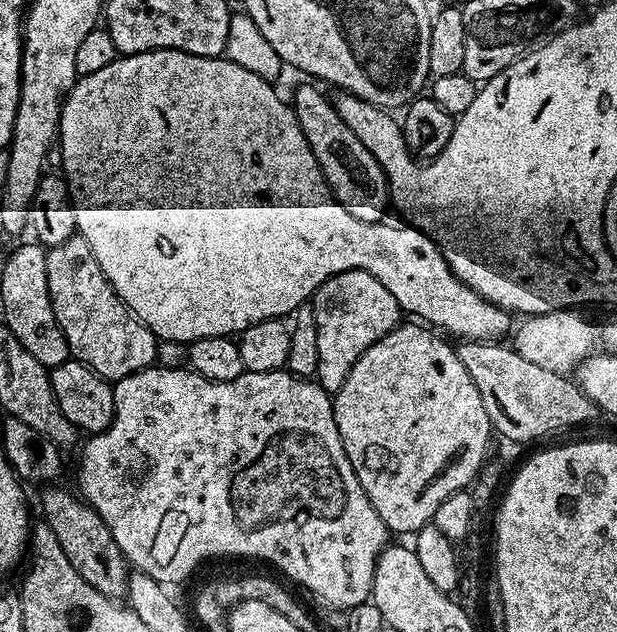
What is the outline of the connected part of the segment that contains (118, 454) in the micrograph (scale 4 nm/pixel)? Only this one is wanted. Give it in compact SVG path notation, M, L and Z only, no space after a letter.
M160 364L148 366L146 370L135 372L126 378L120 378L112 383L113 388L113 423L107 429L102 430L100 434L94 434L88 439L89 443L85 447L82 445L81 450L81 467L77 470L77 482L80 493L86 502L96 510L97 515L103 520L103 524L107 524L107 528L111 532L111 536L115 540L115 544L121 549L121 555L125 557L125 561L129 563L134 571L141 571L151 576L157 582L165 580L173 580L184 583L187 578L193 574L193 569L200 564L201 558L217 558L222 554L223 557L229 558L234 554L237 558L262 558L265 562L270 562L273 566L278 566L283 573L289 578L294 578L301 586L306 586L311 593L317 598L322 598L329 606L338 606L342 612L348 611L354 606L370 601L373 593L373 577L375 576L375 568L377 567L377 557L381 555L387 543L391 538L391 531L383 524L383 520L379 516L379 512L375 512L375 508L371 504L371 500L367 496L367 492L363 492L363 484L359 484L359 476L355 476L355 468L351 468L351 460L347 460L347 452L341 443L341 437L337 431L337 425L333 419L333 400L330 394L325 391L322 386L317 385L316 381L310 380L308 377L297 377L289 370L282 368L279 370L267 372L253 372L246 370L235 380L230 382L212 382L203 376L194 374L188 368L180 370L166 370Z

